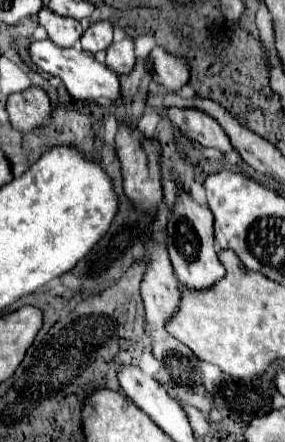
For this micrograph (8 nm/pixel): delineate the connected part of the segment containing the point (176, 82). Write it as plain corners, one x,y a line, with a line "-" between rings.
155,47
149,55
149,67
153,81
165,85
171,91
179,91
189,81
189,61
181,55
173,55
163,47

